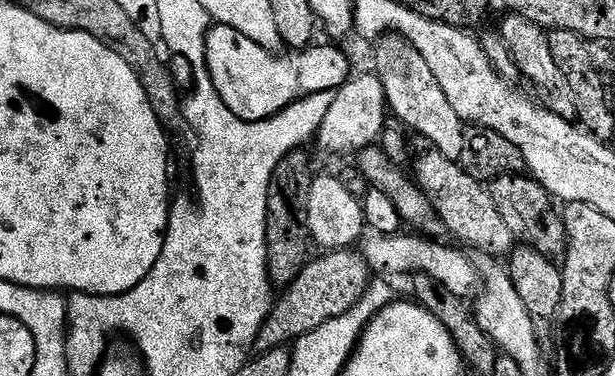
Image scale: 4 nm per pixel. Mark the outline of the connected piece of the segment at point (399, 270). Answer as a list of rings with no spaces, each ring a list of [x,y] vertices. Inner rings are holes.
[[[413,232],[373,234],[360,243],[359,252],[365,257],[365,262],[369,265],[370,271],[377,276],[389,276],[385,274],[406,274],[406,276],[426,274],[435,280],[439,280],[439,284],[443,284],[443,288],[455,292],[455,296],[466,300],[474,295],[479,286],[478,267],[474,263],[472,266],[459,251],[452,250],[451,247],[444,246],[441,240],[434,240],[429,236],[418,236]]]

